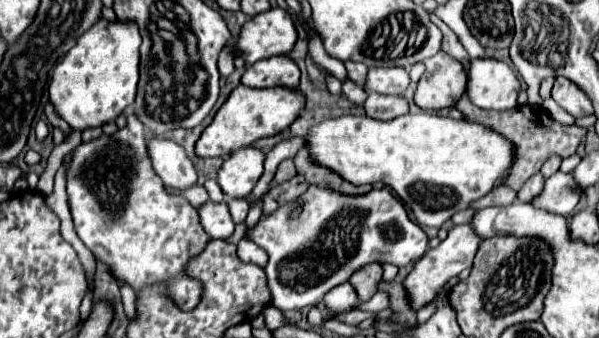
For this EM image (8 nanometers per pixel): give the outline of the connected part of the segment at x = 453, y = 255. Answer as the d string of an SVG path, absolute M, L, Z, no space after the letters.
M467 224L453 226L449 230L449 236L437 248L431 248L423 258L419 258L415 262L413 270L403 280L403 288L407 292L407 298L409 298L411 308L413 310L421 310L423 306L431 304L437 298L437 292L441 292L441 288L447 284L449 278L459 276L463 270L471 268L473 266L475 252L479 248L479 242L481 242L481 238Z

